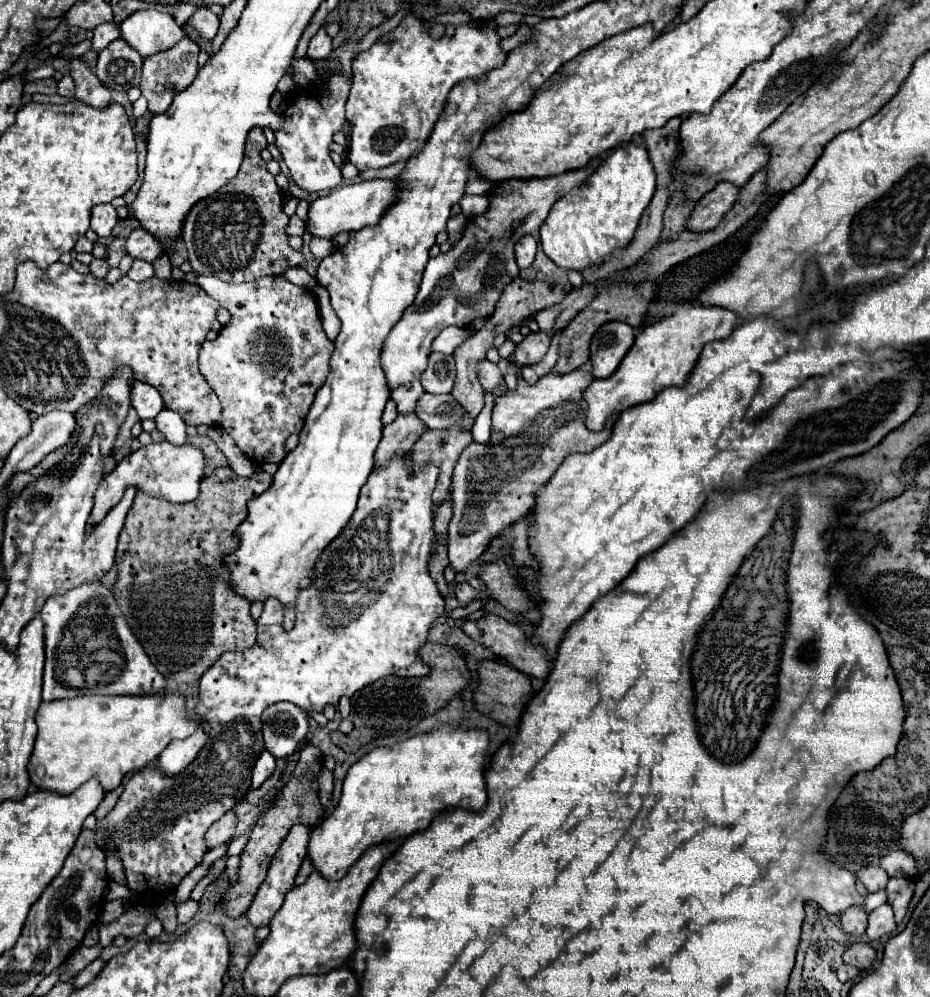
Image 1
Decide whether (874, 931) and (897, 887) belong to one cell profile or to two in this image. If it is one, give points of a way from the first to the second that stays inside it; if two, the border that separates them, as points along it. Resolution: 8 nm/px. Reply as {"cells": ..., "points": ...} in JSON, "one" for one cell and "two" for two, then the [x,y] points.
{"cells":"two","points":[[887,903],[890,904],[890,906],[892,906],[893,908],[895,923],[897,925]]}

